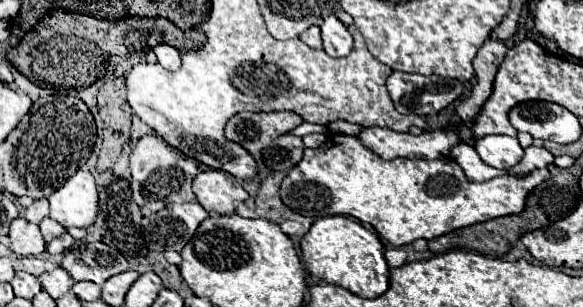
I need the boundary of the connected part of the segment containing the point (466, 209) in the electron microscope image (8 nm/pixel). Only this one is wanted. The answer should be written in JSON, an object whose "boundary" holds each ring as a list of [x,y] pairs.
{"boundary":[[[329,134],[329,140],[321,148],[305,148],[303,160],[289,170],[281,184],[281,200],[301,216],[353,216],[371,224],[391,246],[405,246],[419,238],[433,240],[457,228],[519,214],[525,206],[527,194],[547,178],[549,170],[543,168],[529,174],[503,174],[473,184],[451,158],[395,158],[385,162],[371,150],[363,148],[357,136]]]}

